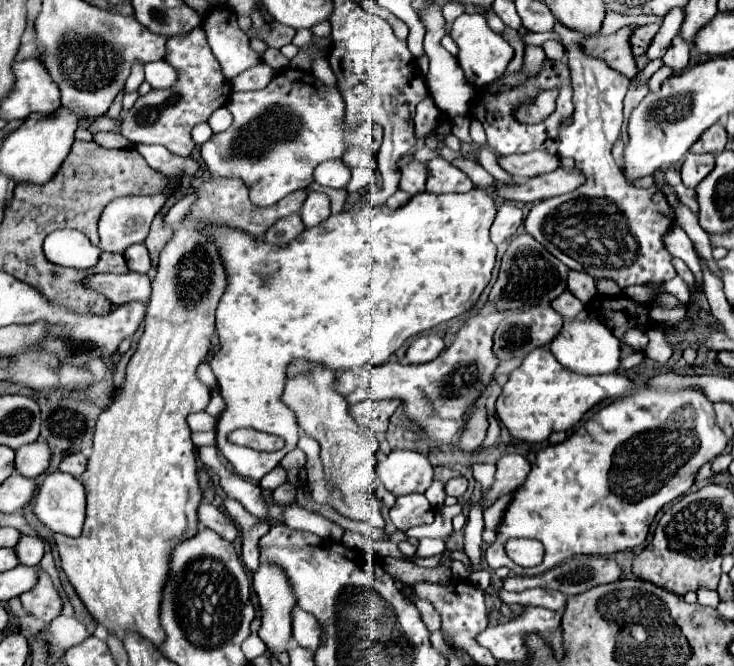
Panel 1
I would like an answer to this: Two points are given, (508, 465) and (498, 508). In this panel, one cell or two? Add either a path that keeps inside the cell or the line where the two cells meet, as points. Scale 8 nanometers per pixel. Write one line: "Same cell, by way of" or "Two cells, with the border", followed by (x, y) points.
Two cells, with the border (484, 509), (490, 508), (499, 498), (501, 498), (501, 496), (504, 496), (505, 494), (511, 493), (513, 490), (516, 490)

